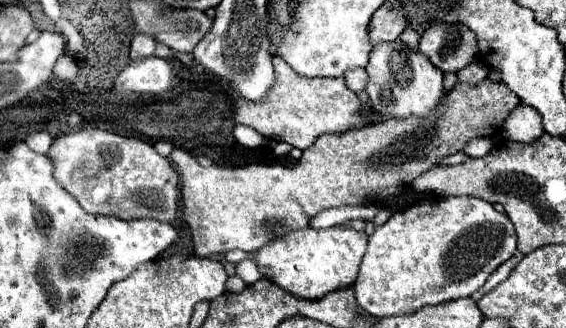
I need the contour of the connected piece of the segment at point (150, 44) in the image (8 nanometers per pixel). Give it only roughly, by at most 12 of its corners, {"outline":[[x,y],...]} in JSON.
{"outline":[[135,35],[131,41],[131,59],[153,55],[155,39]]}

